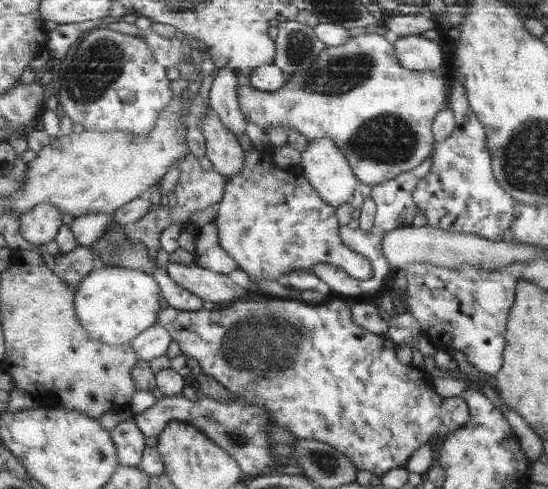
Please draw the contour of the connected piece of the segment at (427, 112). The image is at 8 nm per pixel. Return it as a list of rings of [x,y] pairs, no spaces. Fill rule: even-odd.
[[[368,31],[360,36],[350,36],[342,46],[326,47],[312,67],[287,75],[286,84],[274,92],[257,89],[254,85],[240,85],[238,96],[241,109],[249,122],[266,132],[268,126],[294,128],[310,140],[331,138],[342,148],[350,167],[360,182],[372,189],[385,180],[414,171],[430,158],[435,149],[433,124],[438,114],[449,106],[451,70],[410,70],[401,65],[394,45],[384,36]]]

